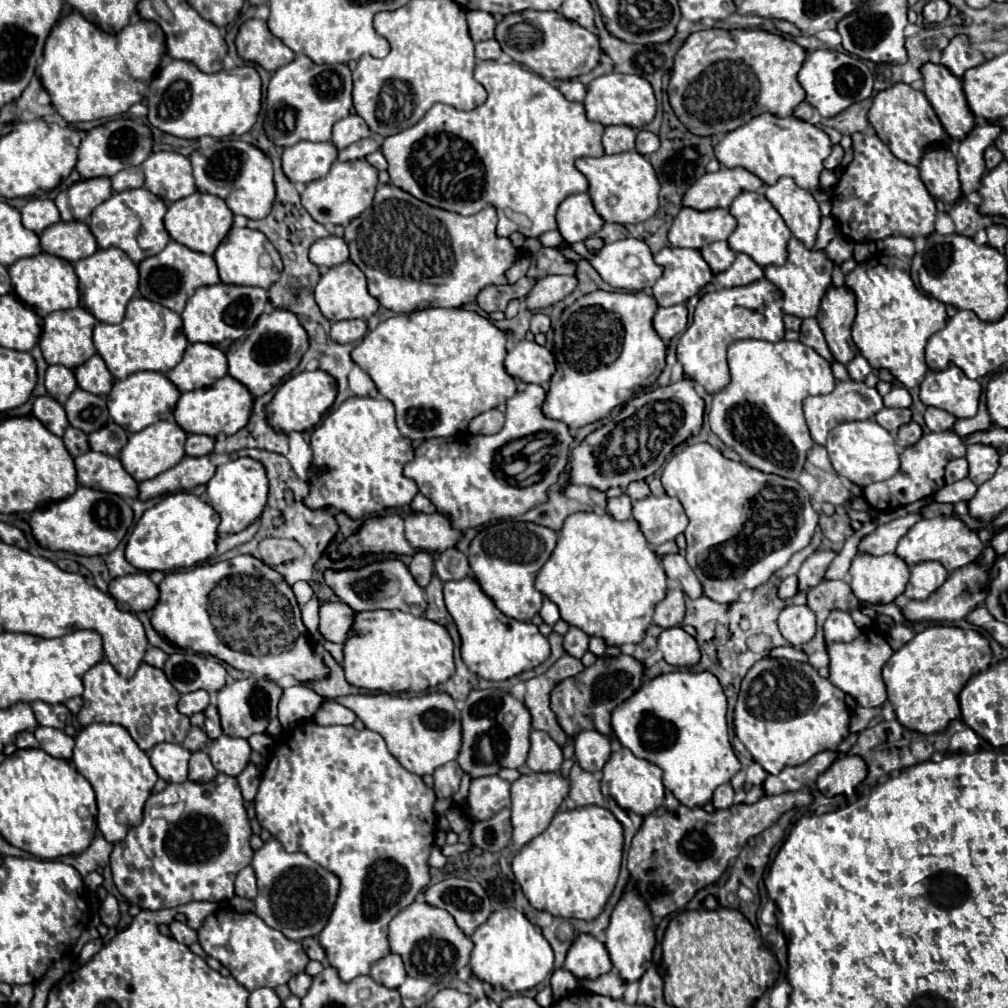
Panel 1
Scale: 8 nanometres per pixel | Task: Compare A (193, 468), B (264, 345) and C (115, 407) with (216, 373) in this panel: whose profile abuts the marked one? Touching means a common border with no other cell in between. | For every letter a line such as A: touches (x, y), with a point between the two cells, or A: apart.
A: apart
B: touches (226, 360)
C: touches (174, 384)

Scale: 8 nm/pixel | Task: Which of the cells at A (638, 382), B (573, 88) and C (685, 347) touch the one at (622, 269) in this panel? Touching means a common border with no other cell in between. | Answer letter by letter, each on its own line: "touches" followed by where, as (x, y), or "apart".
A: touches (632, 291)
B: apart
C: apart

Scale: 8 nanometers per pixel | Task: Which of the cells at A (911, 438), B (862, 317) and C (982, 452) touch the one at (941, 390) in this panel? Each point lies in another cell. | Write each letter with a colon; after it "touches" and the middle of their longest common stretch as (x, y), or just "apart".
A: apart
B: touches (922, 379)
C: apart

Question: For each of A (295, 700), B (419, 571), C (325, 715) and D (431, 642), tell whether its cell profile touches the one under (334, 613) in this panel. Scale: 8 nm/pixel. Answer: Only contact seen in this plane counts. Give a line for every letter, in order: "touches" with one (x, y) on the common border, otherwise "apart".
A: apart
B: apart
C: apart
D: touches (351, 628)

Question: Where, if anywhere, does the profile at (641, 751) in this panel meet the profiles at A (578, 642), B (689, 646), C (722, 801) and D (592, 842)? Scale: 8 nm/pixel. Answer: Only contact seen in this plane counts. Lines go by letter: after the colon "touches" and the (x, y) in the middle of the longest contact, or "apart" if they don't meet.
A: apart
B: touches (683, 668)
C: touches (716, 788)
D: apart

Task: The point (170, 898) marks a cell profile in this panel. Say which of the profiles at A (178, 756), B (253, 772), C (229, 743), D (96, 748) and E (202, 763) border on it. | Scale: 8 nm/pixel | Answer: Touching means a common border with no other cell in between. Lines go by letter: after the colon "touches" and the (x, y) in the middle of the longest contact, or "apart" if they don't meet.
A: touches (178, 782)
B: touches (240, 790)
C: touches (228, 774)
D: touches (139, 822)
E: touches (203, 781)

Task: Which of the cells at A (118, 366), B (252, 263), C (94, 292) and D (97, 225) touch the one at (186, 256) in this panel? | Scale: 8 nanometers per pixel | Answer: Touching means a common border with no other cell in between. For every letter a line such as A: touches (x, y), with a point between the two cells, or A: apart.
A: touches (159, 303)
B: touches (217, 267)
C: touches (139, 279)
D: touches (154, 253)

